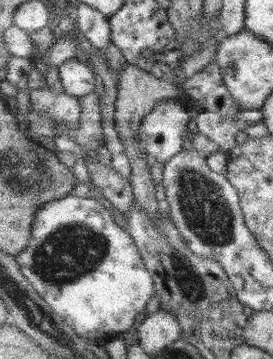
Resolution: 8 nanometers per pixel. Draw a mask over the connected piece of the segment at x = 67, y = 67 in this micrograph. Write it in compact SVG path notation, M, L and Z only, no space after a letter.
M70 59L59 66L59 75L66 93L81 97L99 88L99 78L84 61Z

